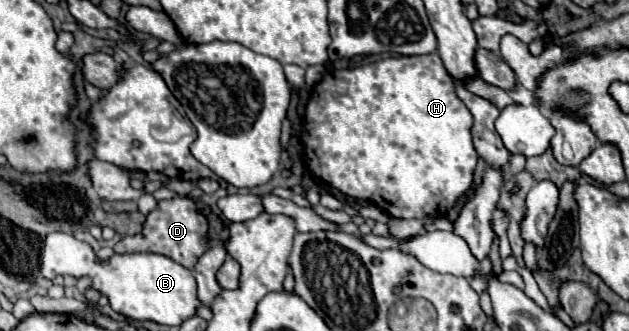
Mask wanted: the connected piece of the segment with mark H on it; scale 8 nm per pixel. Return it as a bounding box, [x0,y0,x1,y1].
[306,52,478,218]

